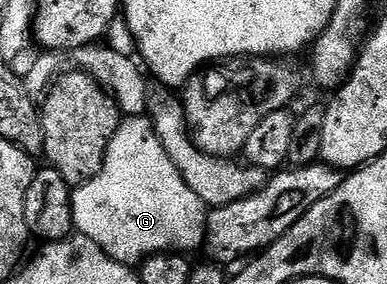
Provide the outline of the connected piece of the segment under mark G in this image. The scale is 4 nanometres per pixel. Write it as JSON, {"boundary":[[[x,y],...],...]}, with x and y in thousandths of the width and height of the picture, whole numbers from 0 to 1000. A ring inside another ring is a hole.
{"boundary":[[[326,408],[279,504],[269,574],[245,623],[186,676],[189,785],[196,817],[274,901],[326,933],[354,933],[382,901],[478,891],[506,852],[527,852],[535,732],[473,637],[470,613],[421,525],[382,408]]]}

